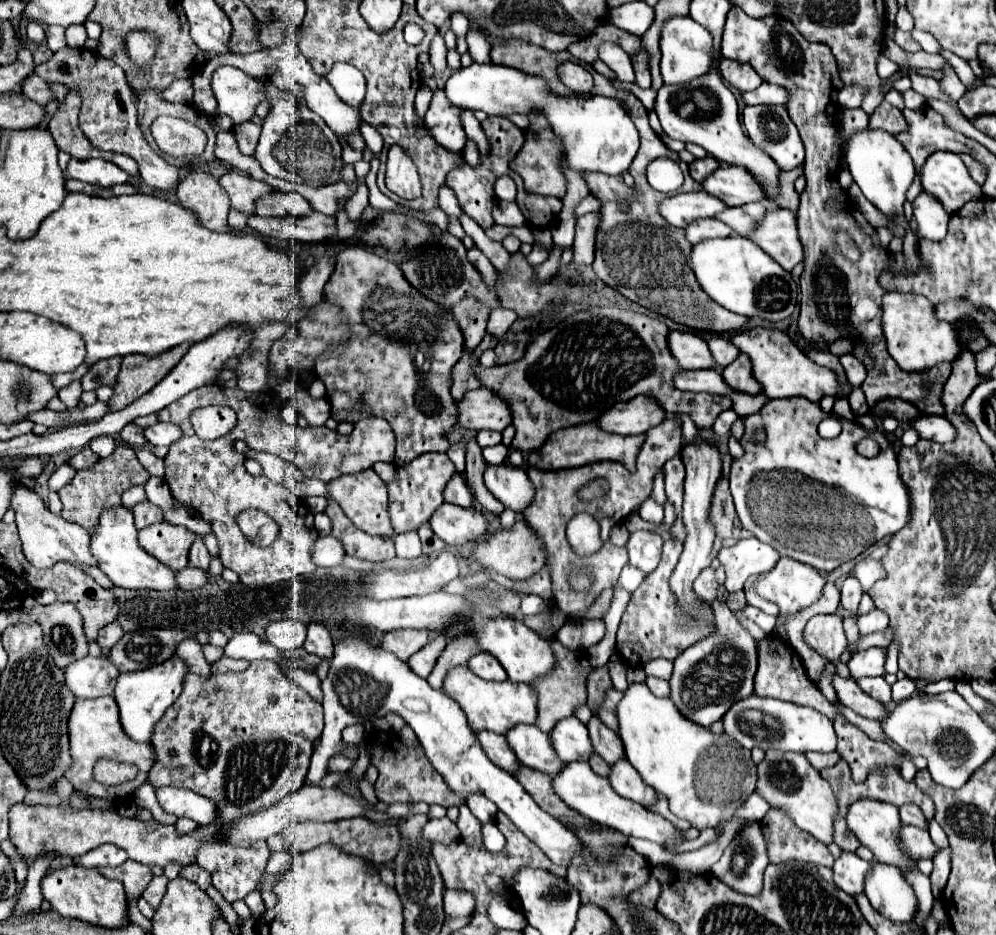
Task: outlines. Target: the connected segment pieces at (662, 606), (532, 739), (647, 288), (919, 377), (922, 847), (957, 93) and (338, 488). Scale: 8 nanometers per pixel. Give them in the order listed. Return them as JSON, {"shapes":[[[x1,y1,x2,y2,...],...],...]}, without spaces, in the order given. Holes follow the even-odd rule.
{"shapes":[[[666,540,664,542,664,554,662,554,658,568,652,574,648,574,646,580,642,582,642,586,631,595,630,602,622,614,620,628,618,628,618,640,616,640,616,652,630,666,644,666,646,662,650,662,654,658,674,660,688,646,692,646,694,642,712,634,712,632,708,632,708,634,688,632,680,624,680,616,678,616,678,608,676,608,676,596,670,592,670,586,668,586,670,572,676,568,680,554,682,554,682,542,678,542,678,540],[632,654,638,656,636,662,634,662]],[[520,724,506,734,506,740,512,746,514,754,518,756,518,760,528,768,552,776,566,768,566,764,562,764,562,760,554,756,554,748,550,748,550,736,540,732,540,728,536,726]],[[592,65,590,74,594,81,594,94,620,96,620,98,628,100,630,116,632,116,632,120,640,132,640,140,642,140,640,150,628,168,628,172,632,174,632,178,636,182,638,198,632,198,632,192,624,184,624,178,620,174,618,176,608,176,608,174,600,174,600,172,586,174,590,194,594,194,602,202,602,208,600,208,602,222,600,222,598,234,596,234,596,258,592,264,596,276,604,284,618,290,622,296,630,298,632,302,636,302,652,312,658,312,678,324,684,324,688,328,694,328,700,332,716,332,716,334,734,332,734,330,744,328,750,318,738,316,738,314,722,308,720,304,714,304,714,300,710,300,710,296,706,296,706,292,702,292,702,288,694,276,694,270,690,268,692,244,686,240,686,234,682,228,674,228,674,226,666,224,666,220,660,216,658,206,666,198,666,194,654,190,646,182,646,166,654,158,660,158,660,156,672,158,674,162,680,164,680,168,684,172,684,184,682,184,680,192,700,190,702,186,690,178,688,164,684,164,676,152,670,152,670,148,666,148,666,144,662,144,658,134,650,128,648,112,642,106,642,102,632,92,616,90,610,84,610,80,606,76,598,74],[640,224,642,224,642,234,638,234]],[[732,6,732,10,728,12,726,18,726,28,724,28,724,36,722,36,722,56,730,58,730,60,738,60,738,62,750,62,754,66,754,70,766,80,766,82,774,82,784,86,790,92,790,100,786,104,786,108,790,110,790,120,796,124,800,138,806,146,806,162,804,162,804,176,806,176,806,190,800,194,800,210,798,210,798,230,800,230,800,240,804,244,804,274,800,276,800,294,802,294,802,302,800,302,800,318,798,318,798,328,800,334,814,344,832,344,838,338,850,336,854,340,854,350,852,354,864,362,866,366,866,380,860,386,866,394,868,406,874,408,880,400,884,398,902,398,906,402,912,402,914,406,918,406,922,412,926,414,944,414,942,408,942,388,950,376,950,364,942,364,932,368,930,372,924,374,916,374,916,372,906,372,902,370,894,358,888,356,886,350,886,342,882,336,882,294,886,294,886,290,878,284,878,278,882,272,886,272,886,268,890,268,890,252,888,248,880,246,878,240,878,232,874,226,870,226,866,222,866,218,862,216,862,212,858,212,854,206,848,206,848,196,846,192,840,188,838,182,838,174,840,174,840,146,842,146,842,138,840,132,834,124,836,120,836,110,840,110,838,106,838,92,844,88,840,76,838,76,838,64,830,52,830,48,826,44,814,44,808,42,796,28,794,24,790,24,790,20,778,18,778,16,764,16,764,18,752,18,746,16,746,12,742,12,742,8],[842,198,844,206,840,210,832,210,828,212,826,202,828,200,836,200],[838,232,848,232,848,236,858,244,858,250,862,254,862,258,854,264,850,264,850,260,846,260,836,248,834,248,834,236],[926,380,934,380,934,392,930,392,930,396,926,396,926,392,922,392,922,384,926,384]],[[902,826,900,828,900,840,906,848,906,852,910,852,910,856,914,860,922,860,922,858,934,858,934,854,938,852,938,846,932,842,928,830,922,828,914,828,914,826]],[[946,64,946,68,942,68,942,72,944,72,944,76,942,76,942,80,940,80,942,92,944,92,952,102,958,102,958,100,964,96,966,86,960,82,960,78,956,76,956,72,954,72,952,66]],[[364,470,358,474,350,474,350,476,342,476,332,480,330,484,324,484,318,478,312,480,304,480,304,484,294,484,292,480,288,480,288,490,298,496,298,498,306,498,306,496,332,496,340,508,344,510,344,514,364,532,368,534,378,534,378,536,392,536,394,528,390,528,390,514,388,514,388,492,386,484,380,480,378,474,374,474,374,470]]]}

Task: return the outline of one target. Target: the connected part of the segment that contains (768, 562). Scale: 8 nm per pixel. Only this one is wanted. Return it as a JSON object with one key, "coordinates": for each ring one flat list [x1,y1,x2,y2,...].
{"coordinates":[[752,536,736,542,732,548,722,548,718,558,726,568,726,590,740,592,750,576,760,576,774,568,778,552]]}

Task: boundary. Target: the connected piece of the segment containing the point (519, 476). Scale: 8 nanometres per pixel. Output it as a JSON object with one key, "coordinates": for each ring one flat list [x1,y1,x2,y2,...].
{"coordinates":[[510,464,486,466,484,484,494,494,494,498,498,498,516,514,522,512,522,508,526,508,526,504,530,502,530,496,534,496,534,484,530,484,526,472]]}

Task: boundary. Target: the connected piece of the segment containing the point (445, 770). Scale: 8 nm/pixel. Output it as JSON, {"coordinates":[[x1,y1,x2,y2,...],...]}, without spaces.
{"coordinates":[[344,638,338,640,334,646,334,658,330,660,330,670,326,680,320,682,324,700,324,732,322,732,322,744,312,754,312,764,306,776,306,782,316,782,326,776,326,764,328,760,338,754,340,744,340,730,350,724,366,724,374,722,388,712,398,714,404,718,406,724,412,726,416,732,420,744,426,750,428,760,432,766,442,774,446,784,460,794,465,800,459,806,457,827,461,831,464,843,469,846,483,847,481,824,476,821,474,815,469,815,466,803,468,794,482,792,486,798,490,798,498,810,506,810,506,816,516,824,516,828,526,834,538,848,544,850,544,854,560,866,580,866,582,864,582,842,556,818,552,818,548,812,544,812,532,796,522,788,522,784,510,774,498,768,488,760,484,750,478,744,478,738,466,724,466,716,462,708,450,696,446,696,442,690,434,690,424,678,412,672,412,668,398,660,392,652,386,652,384,648,374,646,372,642,364,638]]}

